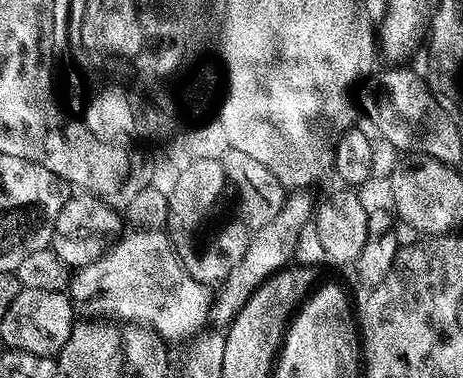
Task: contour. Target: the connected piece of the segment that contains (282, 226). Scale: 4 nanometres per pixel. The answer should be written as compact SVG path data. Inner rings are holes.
M287 197L286 202L280 208L280 216L276 220L264 224L264 228L253 231L250 235L248 252L244 253L244 258L236 265L236 268L229 272L228 276L220 282L217 287L218 295L212 298L212 308L214 304L214 314L218 318L230 320L241 309L251 293L267 277L285 267L291 261L294 253L294 245L297 242L298 230L308 221L312 214L312 202L306 198Z

